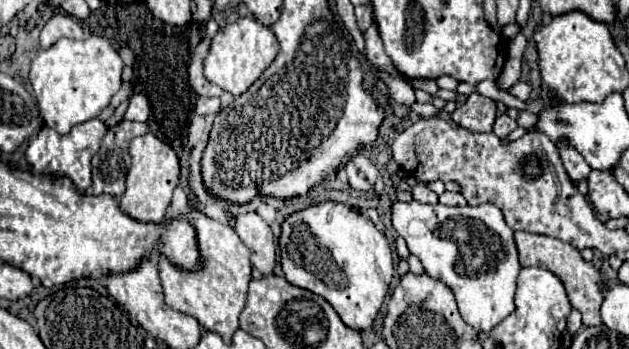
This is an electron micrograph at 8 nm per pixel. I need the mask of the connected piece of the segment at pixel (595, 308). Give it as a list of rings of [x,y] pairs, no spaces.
[[[515,232],[515,242],[517,242],[521,266],[541,266],[545,270],[551,270],[555,276],[559,276],[567,290],[567,298],[569,298],[571,306],[581,312],[583,324],[585,326],[601,326],[599,308],[603,302],[605,286],[601,280],[601,272],[593,266],[593,262],[583,260],[583,256],[579,254],[577,248],[573,248],[557,238],[551,238],[551,236],[541,236],[541,234],[531,234],[531,232]]]

